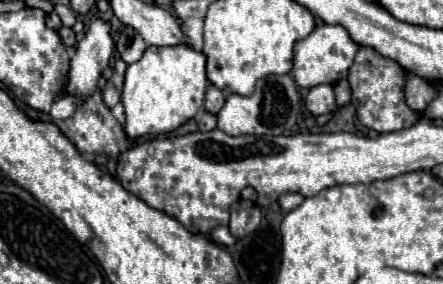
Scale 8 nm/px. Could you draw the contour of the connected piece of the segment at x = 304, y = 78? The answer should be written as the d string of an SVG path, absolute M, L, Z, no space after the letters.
M320 24L314 28L310 36L296 42L294 68L290 70L290 76L300 88L314 88L318 84L336 84L338 80L346 78L356 52L358 52L358 44L348 36L346 28L332 26L332 24Z

